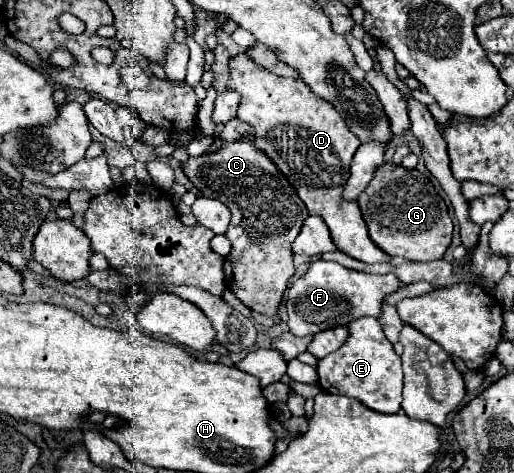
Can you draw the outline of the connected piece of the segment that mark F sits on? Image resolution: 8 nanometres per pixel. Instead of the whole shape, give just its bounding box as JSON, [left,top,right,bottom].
[286,261,400,335]

